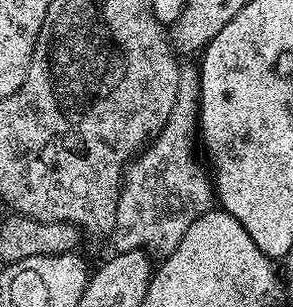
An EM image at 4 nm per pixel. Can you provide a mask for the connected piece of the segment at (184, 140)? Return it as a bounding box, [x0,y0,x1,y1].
[112,69,215,259]

